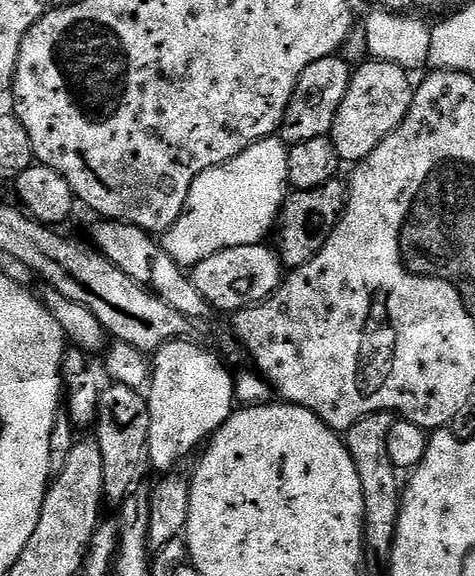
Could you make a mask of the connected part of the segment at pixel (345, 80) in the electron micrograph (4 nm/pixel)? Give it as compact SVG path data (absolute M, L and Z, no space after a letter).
M339 55L317 59L317 63L309 63L309 67L305 67L305 75L301 75L293 91L293 99L289 99L289 107L285 111L285 119L281 126L282 140L288 146L305 143L305 139L317 139L330 134L337 111L345 99L352 72L352 66Z

